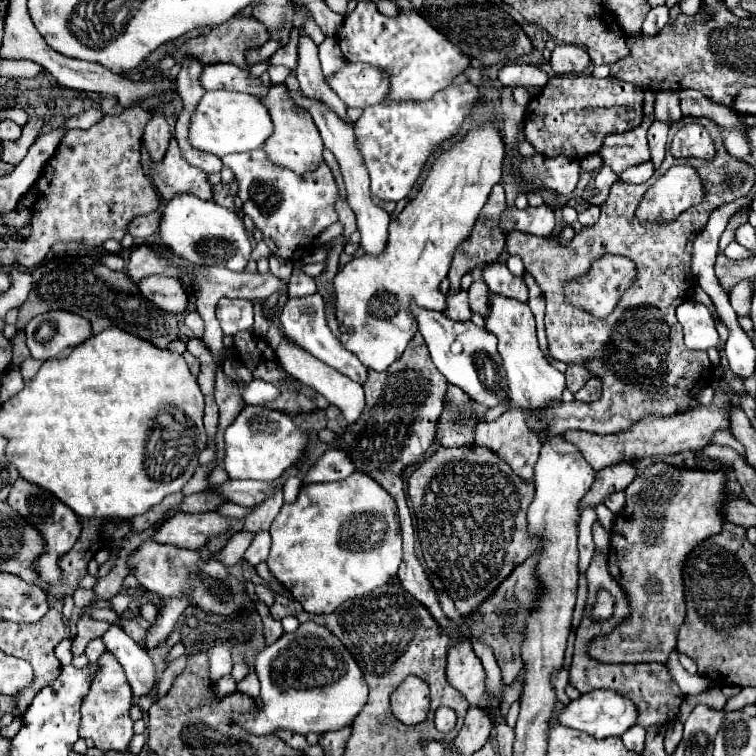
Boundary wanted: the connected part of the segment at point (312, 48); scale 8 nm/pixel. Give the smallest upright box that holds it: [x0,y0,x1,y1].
[297,33,351,123]

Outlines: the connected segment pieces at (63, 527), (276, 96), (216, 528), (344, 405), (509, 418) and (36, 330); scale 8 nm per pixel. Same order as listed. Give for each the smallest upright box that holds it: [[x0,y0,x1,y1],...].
[[7,479,81,585],[263,83,323,173],[153,511,241,549],[277,339,365,423],[475,409,543,479],[25,311,93,361]]

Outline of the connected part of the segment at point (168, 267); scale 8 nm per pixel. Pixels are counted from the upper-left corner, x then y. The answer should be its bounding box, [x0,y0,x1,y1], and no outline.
[127,245,183,281]

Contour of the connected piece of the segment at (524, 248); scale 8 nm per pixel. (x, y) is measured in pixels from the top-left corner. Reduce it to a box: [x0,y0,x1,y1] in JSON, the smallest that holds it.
[507,117,755,435]

